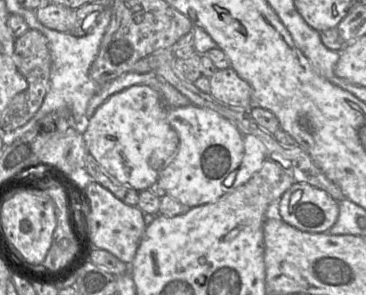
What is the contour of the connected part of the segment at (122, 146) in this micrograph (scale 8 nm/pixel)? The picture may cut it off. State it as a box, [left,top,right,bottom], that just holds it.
[83,85,179,192]

